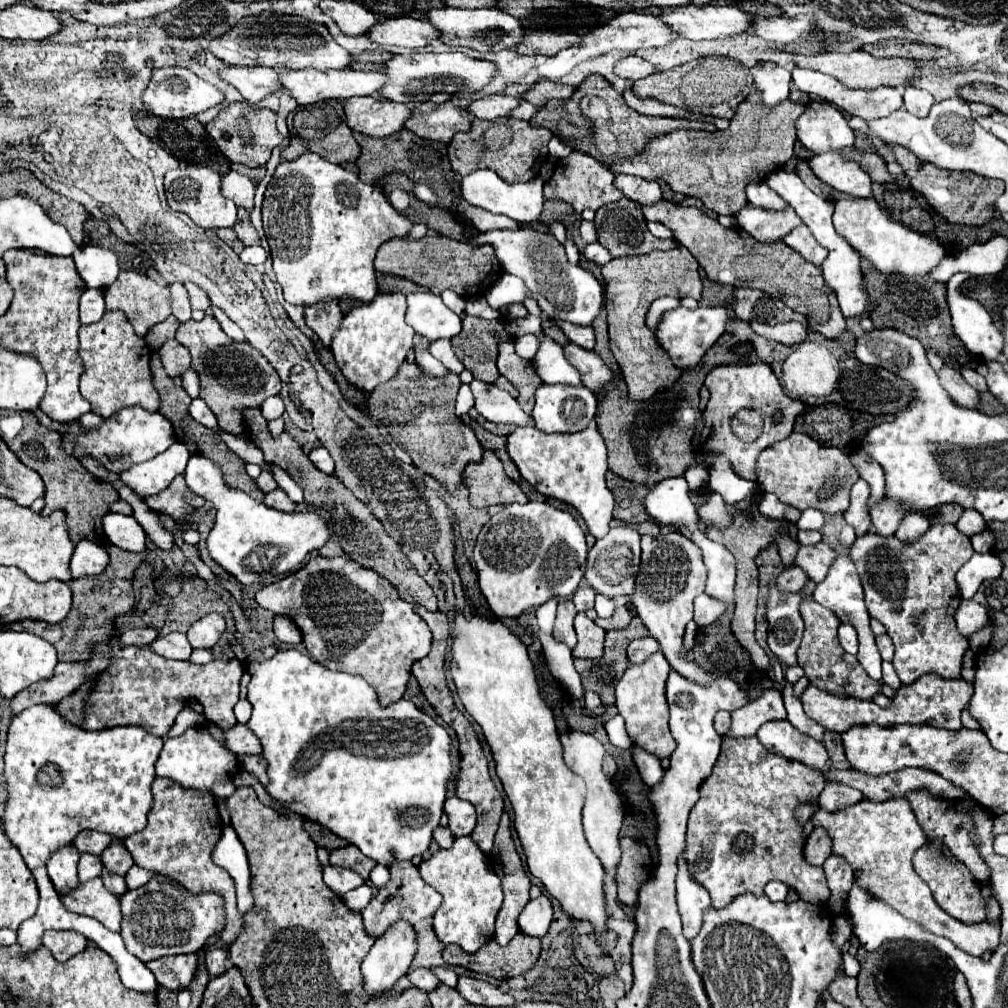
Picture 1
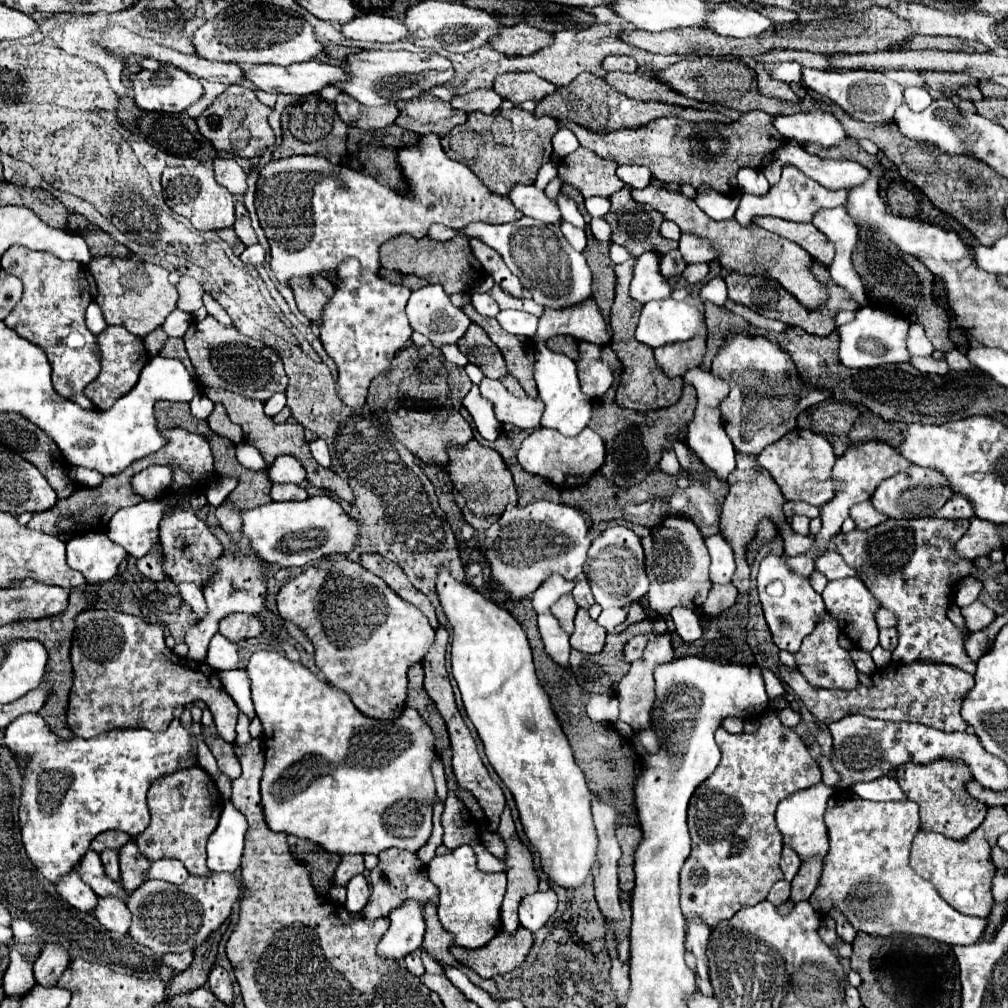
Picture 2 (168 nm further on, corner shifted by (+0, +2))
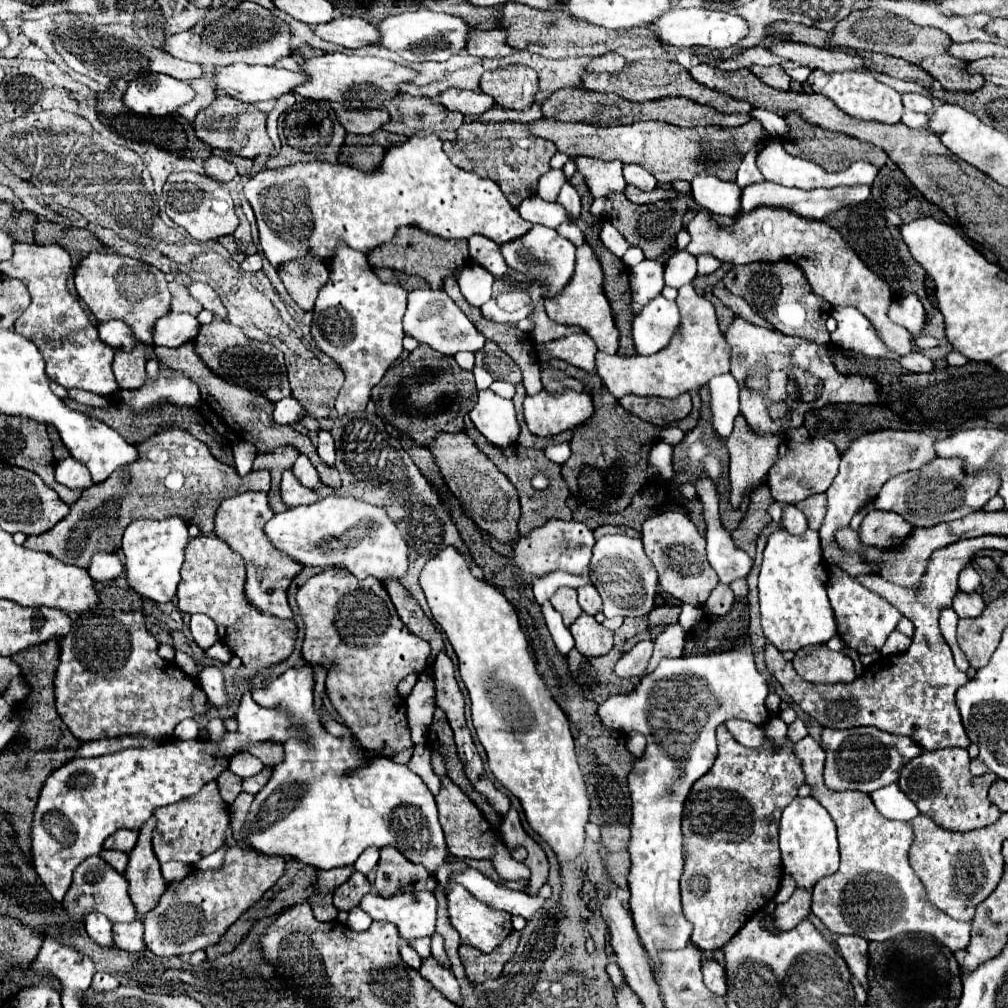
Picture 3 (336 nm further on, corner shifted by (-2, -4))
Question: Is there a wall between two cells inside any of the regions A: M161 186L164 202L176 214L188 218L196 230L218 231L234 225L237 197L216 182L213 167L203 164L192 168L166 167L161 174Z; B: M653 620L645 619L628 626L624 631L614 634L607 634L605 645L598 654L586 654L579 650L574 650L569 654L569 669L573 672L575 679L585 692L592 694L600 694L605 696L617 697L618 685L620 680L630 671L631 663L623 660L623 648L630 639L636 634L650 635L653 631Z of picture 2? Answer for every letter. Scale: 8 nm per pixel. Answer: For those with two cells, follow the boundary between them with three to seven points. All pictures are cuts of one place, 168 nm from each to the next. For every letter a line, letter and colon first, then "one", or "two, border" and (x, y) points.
A: one
B: one

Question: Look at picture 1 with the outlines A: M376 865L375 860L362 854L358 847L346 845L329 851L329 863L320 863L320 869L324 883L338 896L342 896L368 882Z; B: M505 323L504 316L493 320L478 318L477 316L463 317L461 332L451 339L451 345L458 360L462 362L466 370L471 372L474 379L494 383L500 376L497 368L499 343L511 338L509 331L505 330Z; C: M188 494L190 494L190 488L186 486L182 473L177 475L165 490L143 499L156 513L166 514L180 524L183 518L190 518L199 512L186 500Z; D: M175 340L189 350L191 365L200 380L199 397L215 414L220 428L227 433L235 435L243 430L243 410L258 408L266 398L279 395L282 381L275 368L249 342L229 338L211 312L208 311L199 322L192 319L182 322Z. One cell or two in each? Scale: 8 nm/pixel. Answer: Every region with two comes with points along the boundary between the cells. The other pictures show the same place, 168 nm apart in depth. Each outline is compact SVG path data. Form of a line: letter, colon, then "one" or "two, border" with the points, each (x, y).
A: two, border (329, 863), (351, 869), (366, 881)
B: one
C: one
D: one

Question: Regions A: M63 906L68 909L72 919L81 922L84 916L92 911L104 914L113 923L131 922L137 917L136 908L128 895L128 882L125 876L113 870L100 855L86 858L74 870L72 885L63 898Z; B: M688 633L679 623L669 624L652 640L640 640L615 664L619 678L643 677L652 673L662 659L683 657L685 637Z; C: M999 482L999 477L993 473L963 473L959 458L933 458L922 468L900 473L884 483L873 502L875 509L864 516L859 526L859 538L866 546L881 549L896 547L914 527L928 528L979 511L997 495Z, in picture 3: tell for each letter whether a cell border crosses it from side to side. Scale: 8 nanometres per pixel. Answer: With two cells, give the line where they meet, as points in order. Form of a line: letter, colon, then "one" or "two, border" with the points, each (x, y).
A: one
B: two, border (653, 640), (652, 653), (643, 671), (644, 674)
C: two, border (875, 509), (895, 512), (914, 526)

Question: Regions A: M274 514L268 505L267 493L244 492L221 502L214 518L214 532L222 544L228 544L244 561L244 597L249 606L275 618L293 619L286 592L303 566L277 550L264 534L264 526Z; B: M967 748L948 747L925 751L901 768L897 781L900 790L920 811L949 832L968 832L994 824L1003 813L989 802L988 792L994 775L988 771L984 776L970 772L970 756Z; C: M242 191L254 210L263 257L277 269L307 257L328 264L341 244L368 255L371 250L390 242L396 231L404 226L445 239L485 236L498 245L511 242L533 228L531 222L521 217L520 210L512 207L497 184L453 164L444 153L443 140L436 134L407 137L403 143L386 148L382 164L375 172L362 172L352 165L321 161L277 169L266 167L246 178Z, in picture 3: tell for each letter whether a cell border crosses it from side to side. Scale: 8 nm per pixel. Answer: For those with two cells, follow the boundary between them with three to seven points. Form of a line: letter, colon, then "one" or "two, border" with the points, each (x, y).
A: one
B: one
C: one

